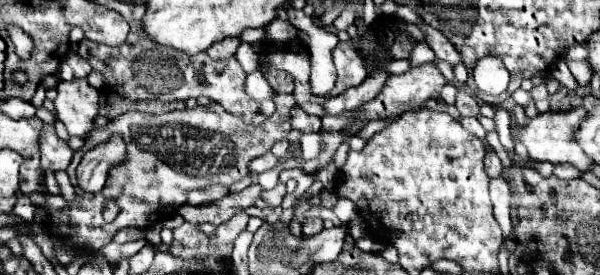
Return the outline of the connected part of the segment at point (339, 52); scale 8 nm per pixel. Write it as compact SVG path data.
M339 43L333 49L333 61L337 67L337 89L333 89L329 97L339 95L349 87L355 87L367 75L367 63L365 59L361 59L361 51L357 51L355 43Z

